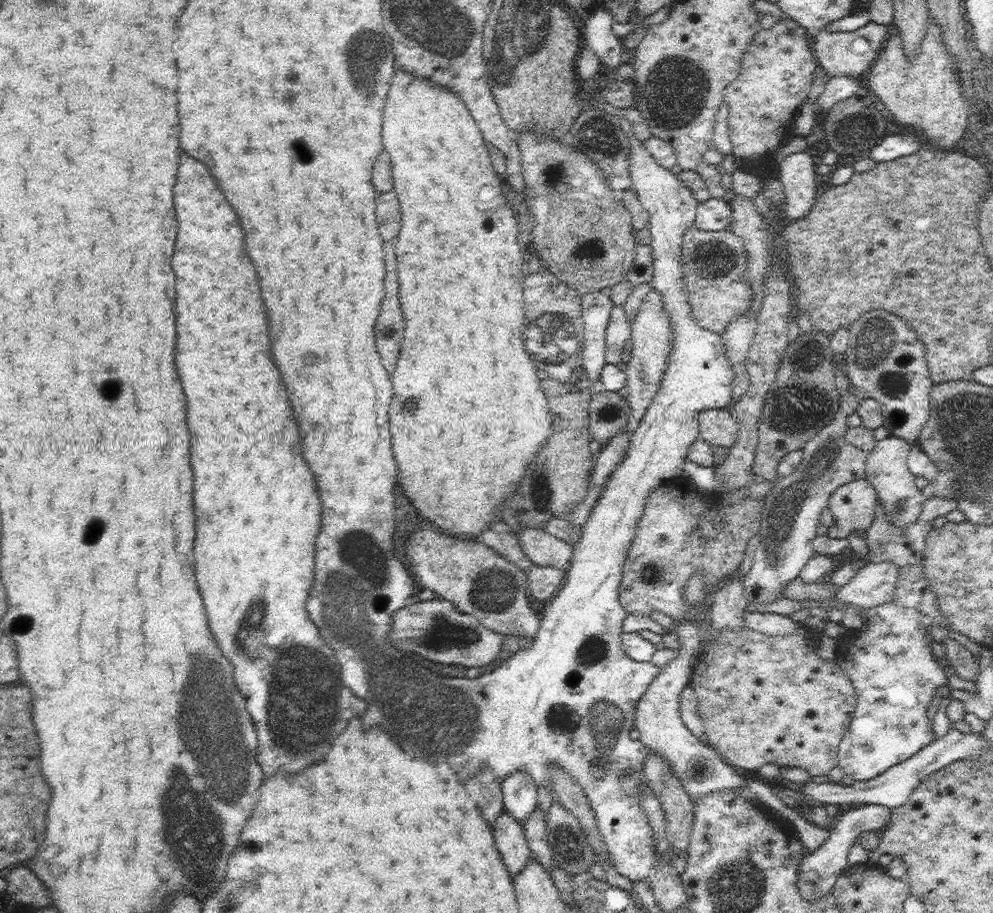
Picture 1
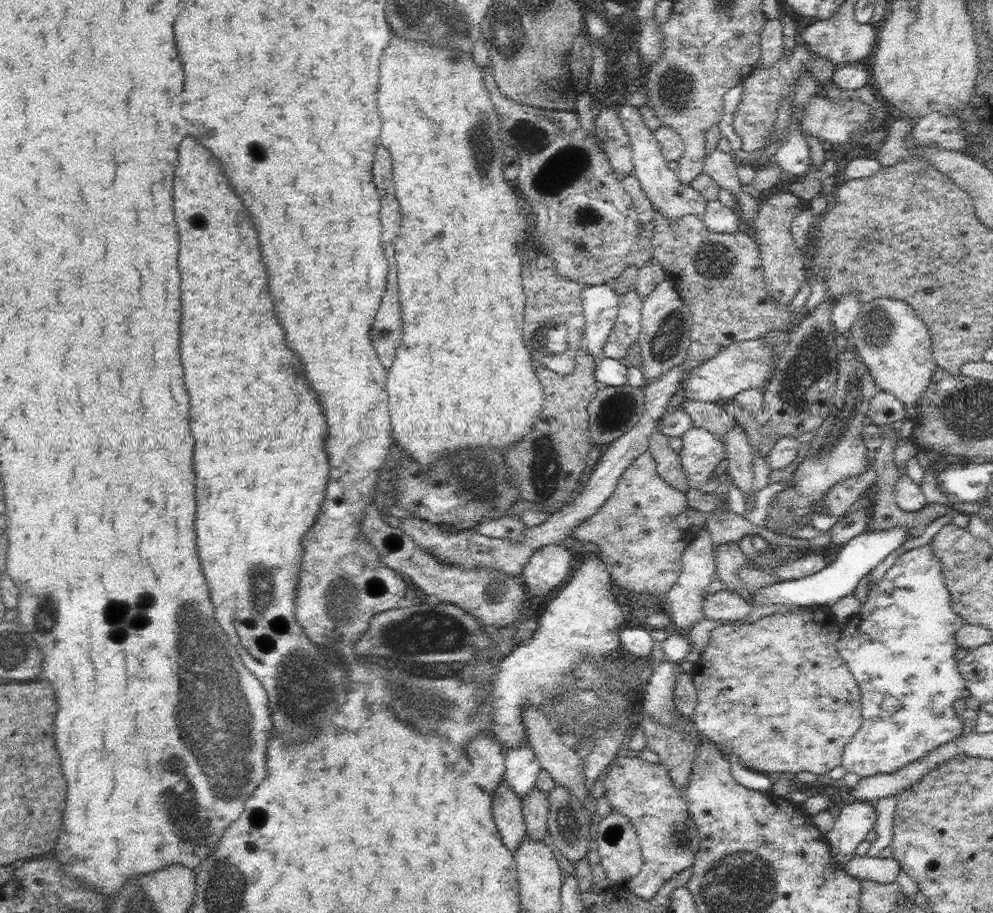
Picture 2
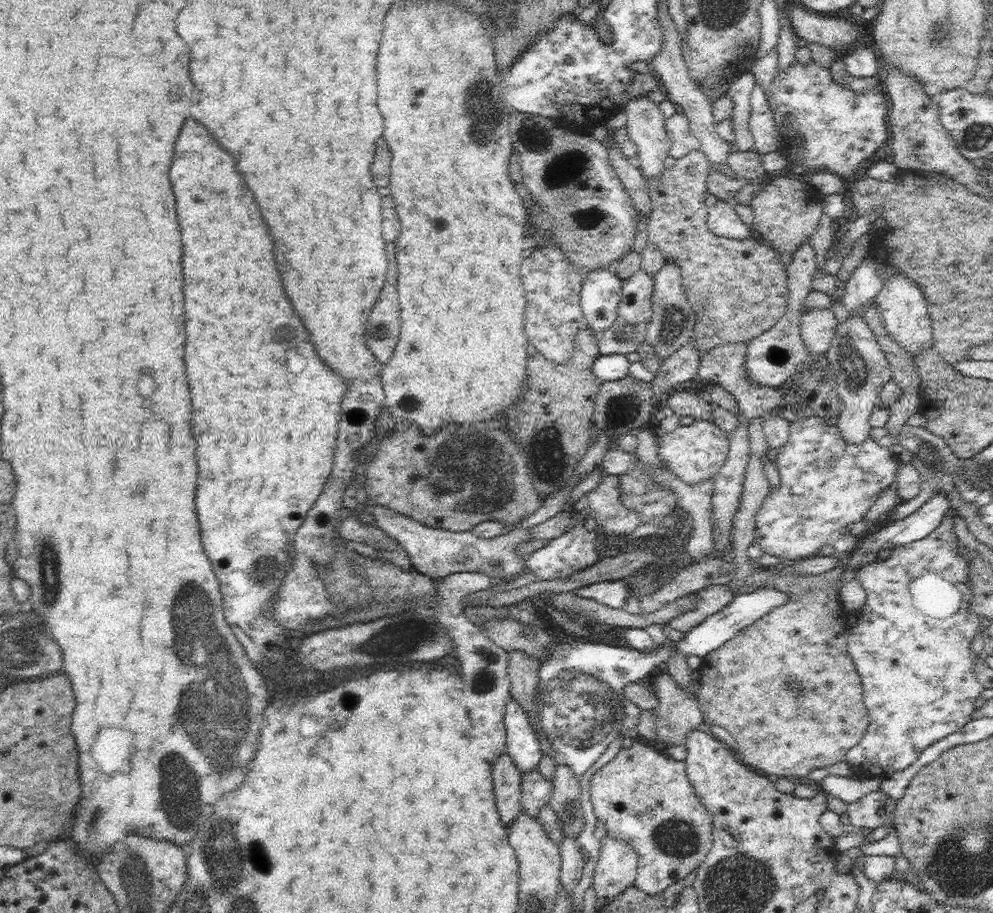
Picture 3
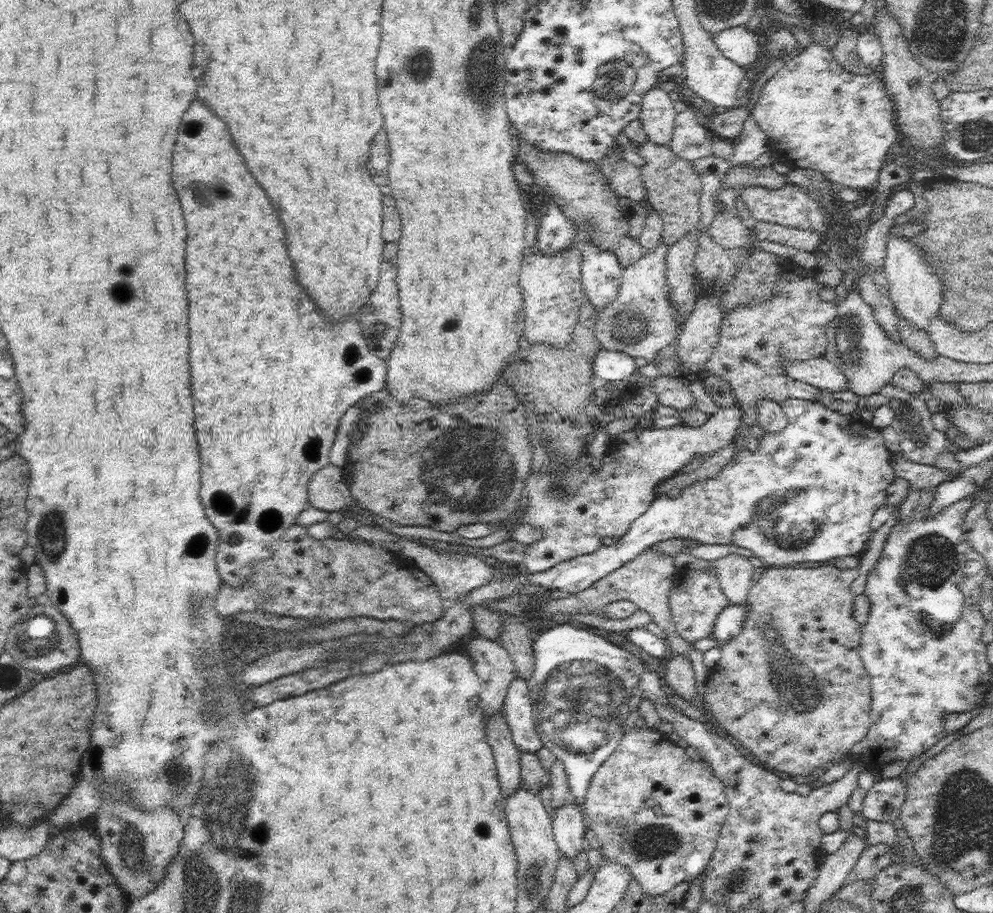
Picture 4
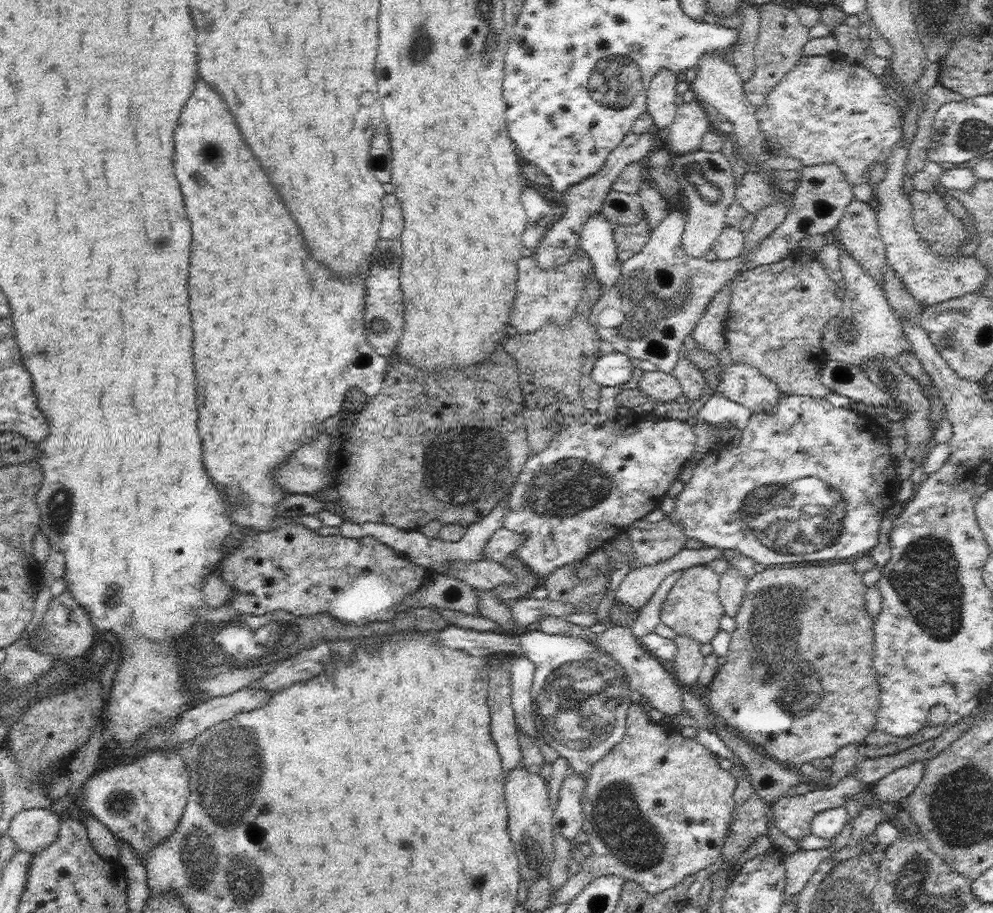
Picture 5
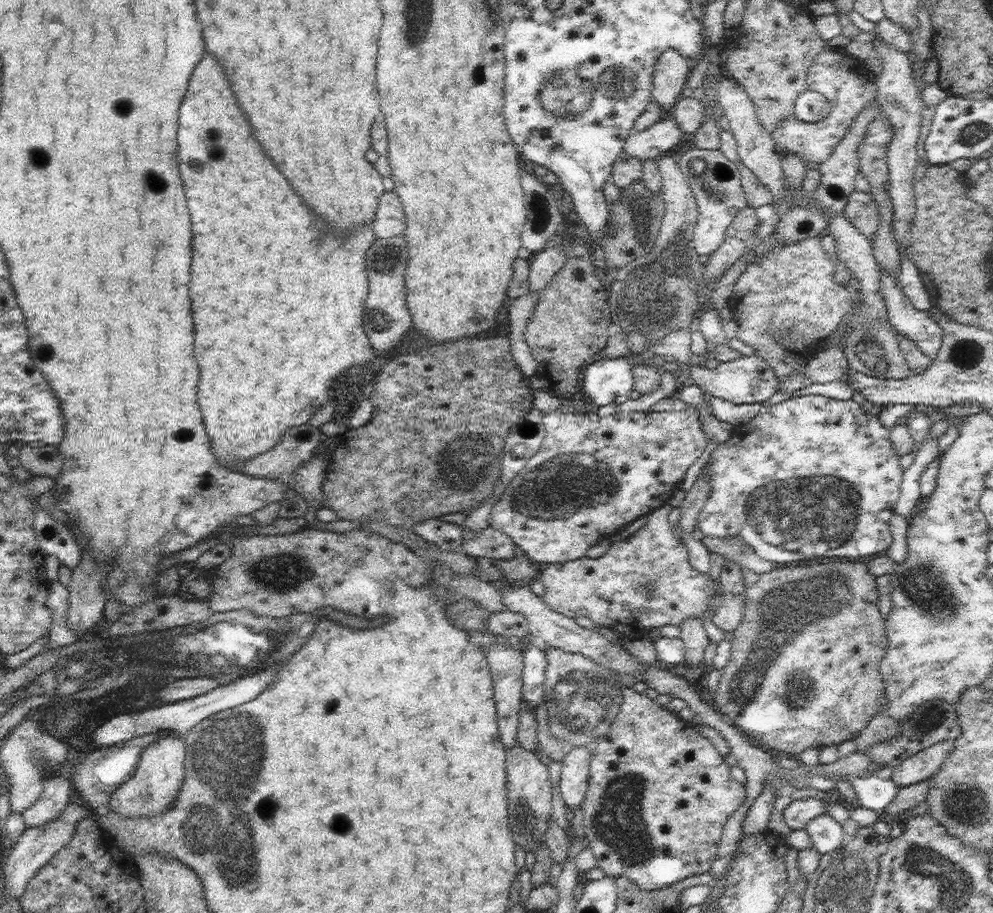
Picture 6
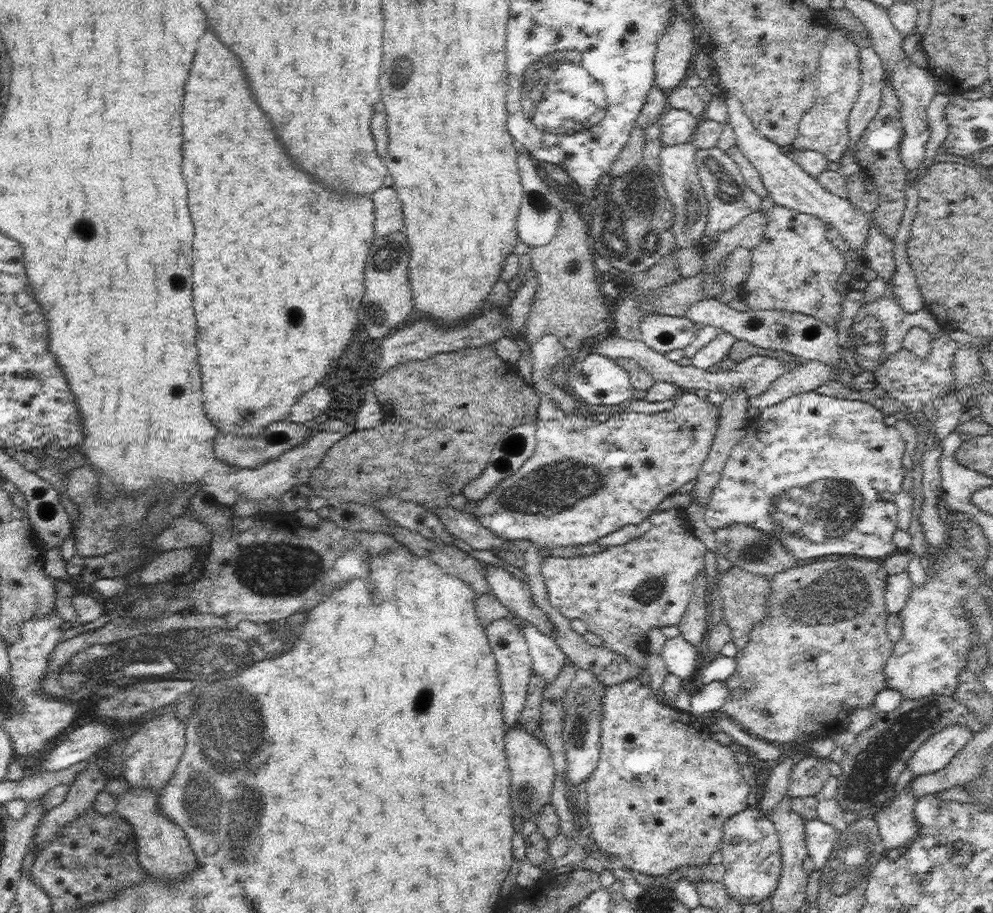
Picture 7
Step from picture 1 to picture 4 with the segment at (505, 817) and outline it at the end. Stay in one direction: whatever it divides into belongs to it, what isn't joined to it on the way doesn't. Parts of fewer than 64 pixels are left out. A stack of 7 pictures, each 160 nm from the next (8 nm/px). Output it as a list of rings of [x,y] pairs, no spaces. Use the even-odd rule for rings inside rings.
[[[495,712],[485,724],[488,744],[495,759],[502,796],[506,799],[521,788],[521,751],[513,741],[503,712]]]

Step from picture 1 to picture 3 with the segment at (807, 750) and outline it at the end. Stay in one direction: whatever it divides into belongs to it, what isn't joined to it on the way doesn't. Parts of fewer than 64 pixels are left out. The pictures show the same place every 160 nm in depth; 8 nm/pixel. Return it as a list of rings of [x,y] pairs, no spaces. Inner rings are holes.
[[[844,555],[840,559],[840,563],[828,572],[816,574],[800,574],[794,575],[776,575],[764,584],[766,587],[774,587],[789,594],[789,601],[773,608],[770,612],[760,617],[750,626],[743,628],[736,633],[730,640],[727,640],[723,646],[719,646],[716,650],[710,651],[707,657],[701,660],[699,668],[700,694],[697,697],[700,703],[700,711],[702,711],[704,726],[706,729],[710,725],[718,725],[722,727],[734,737],[738,744],[737,755],[742,762],[749,768],[767,775],[788,777],[790,779],[799,779],[808,777],[815,769],[826,769],[834,764],[846,760],[847,752],[860,744],[860,740],[864,738],[870,724],[868,717],[868,709],[864,703],[864,694],[860,675],[854,666],[853,660],[847,651],[847,640],[851,626],[846,620],[846,612],[844,612],[839,592],[841,589],[841,572],[846,559],[849,555]]]

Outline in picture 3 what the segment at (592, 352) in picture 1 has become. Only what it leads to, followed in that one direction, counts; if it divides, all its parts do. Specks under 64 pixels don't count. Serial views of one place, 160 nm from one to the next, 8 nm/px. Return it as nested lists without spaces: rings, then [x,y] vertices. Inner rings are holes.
[[[610,268],[583,272],[581,309],[596,337],[616,320],[621,299],[622,280]]]

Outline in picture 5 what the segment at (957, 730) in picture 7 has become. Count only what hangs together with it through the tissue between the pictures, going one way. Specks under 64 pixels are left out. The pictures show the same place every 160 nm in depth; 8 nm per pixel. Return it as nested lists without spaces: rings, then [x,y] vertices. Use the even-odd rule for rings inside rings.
[[[926,761],[914,762],[878,780],[875,783],[873,796],[870,796],[873,799],[871,802],[880,805],[906,798],[924,778],[925,768]]]

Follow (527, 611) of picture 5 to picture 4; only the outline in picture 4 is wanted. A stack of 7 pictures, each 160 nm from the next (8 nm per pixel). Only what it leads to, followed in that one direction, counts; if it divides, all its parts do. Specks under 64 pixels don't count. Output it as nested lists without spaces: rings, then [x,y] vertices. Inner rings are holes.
[[[648,547],[644,552],[641,552],[634,560],[623,564],[622,567],[610,572],[606,576],[597,580],[596,583],[591,584],[586,590],[570,593],[570,596],[560,599],[552,599],[548,597],[548,601],[543,605],[543,614],[556,614],[557,612],[568,612],[572,614],[576,610],[581,609],[599,609],[602,610],[604,606],[614,602],[615,600],[630,599],[634,604],[637,604],[640,609],[645,610],[651,616],[651,622],[655,622],[664,632],[667,645],[672,654],[683,654],[684,656],[696,656],[702,658],[700,652],[694,652],[692,643],[684,640],[678,634],[675,627],[675,622],[671,617],[671,610],[669,609],[669,592],[674,586],[674,576],[678,568],[674,565],[671,556],[665,556],[650,551]]]

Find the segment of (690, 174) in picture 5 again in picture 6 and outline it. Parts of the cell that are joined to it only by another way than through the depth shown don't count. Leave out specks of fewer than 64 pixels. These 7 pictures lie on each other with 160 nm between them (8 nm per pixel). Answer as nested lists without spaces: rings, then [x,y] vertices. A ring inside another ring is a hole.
[[[698,147],[680,153],[679,167],[697,204],[698,222],[694,228],[694,249],[698,255],[712,255],[724,243],[726,230],[734,222],[734,218],[747,206],[741,185],[741,172],[737,164],[726,159],[719,149]]]

